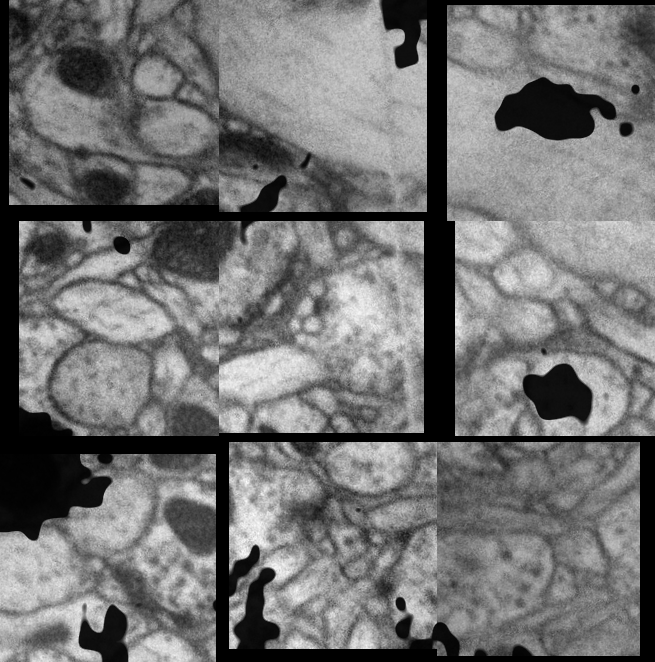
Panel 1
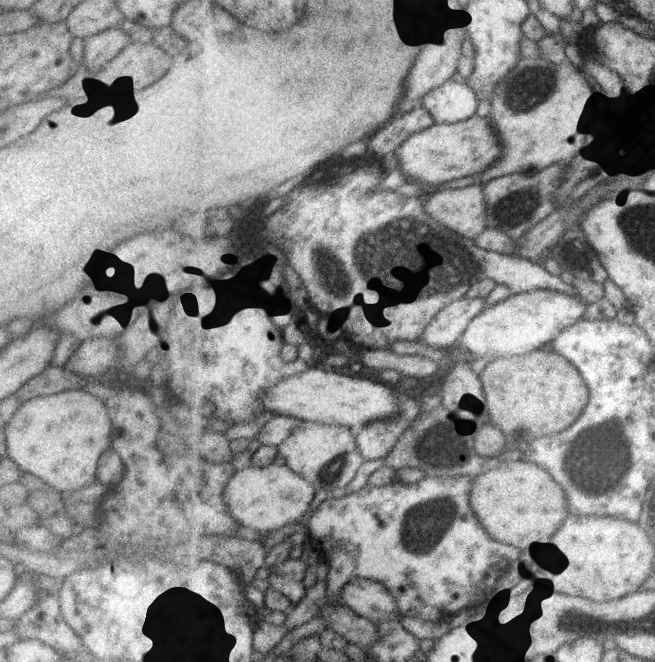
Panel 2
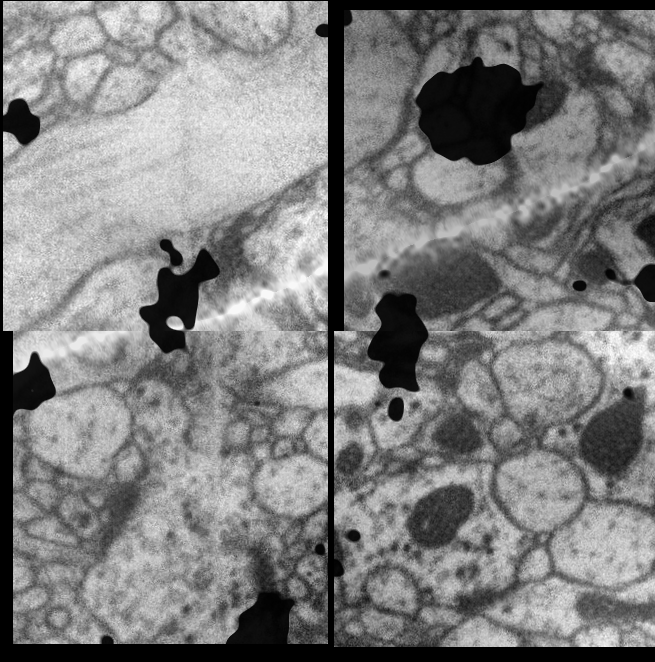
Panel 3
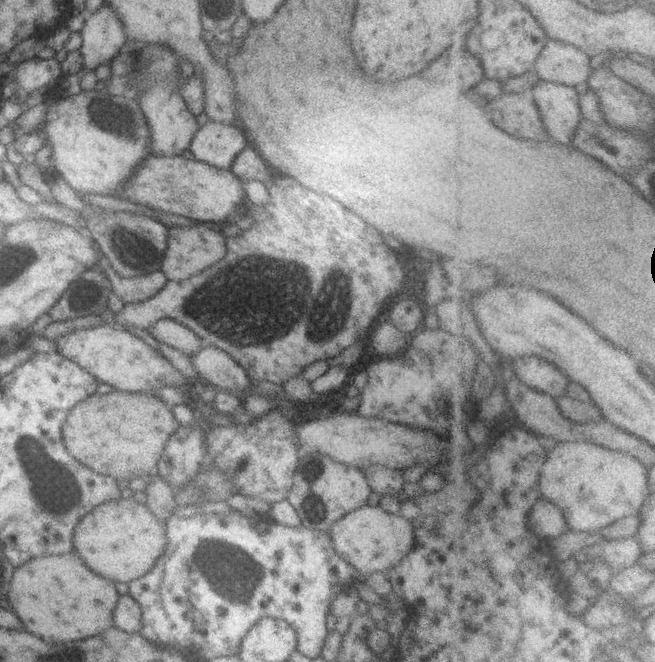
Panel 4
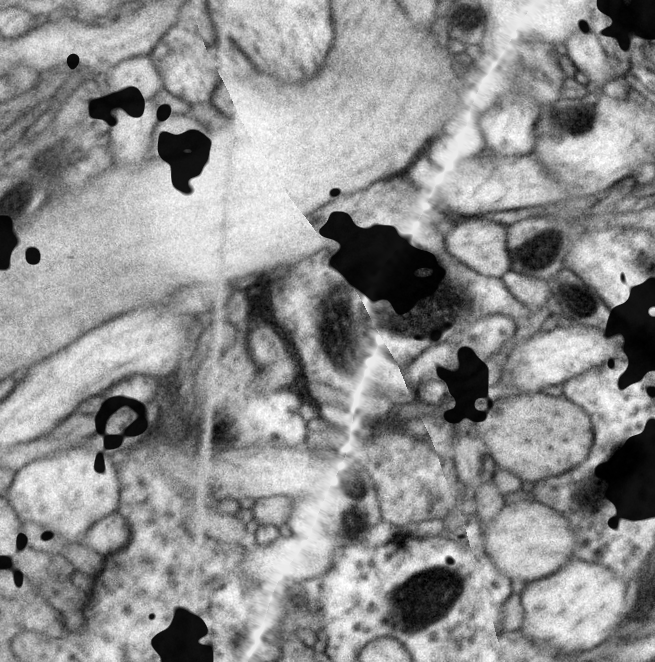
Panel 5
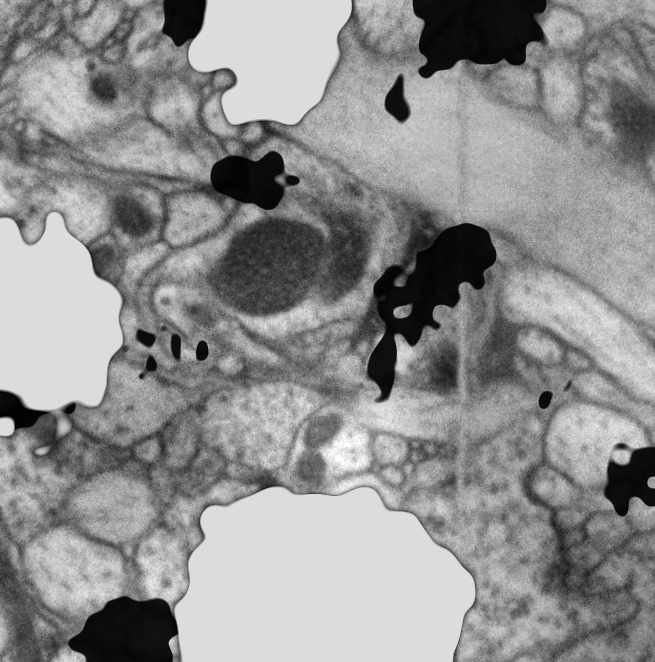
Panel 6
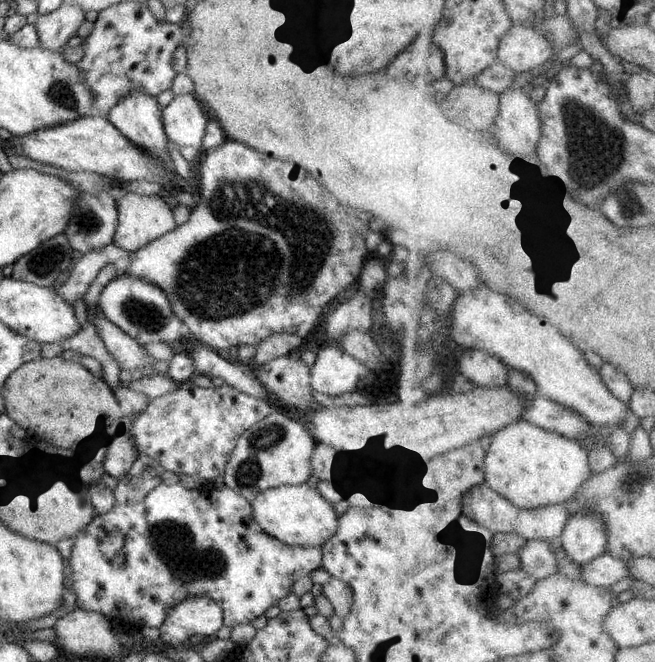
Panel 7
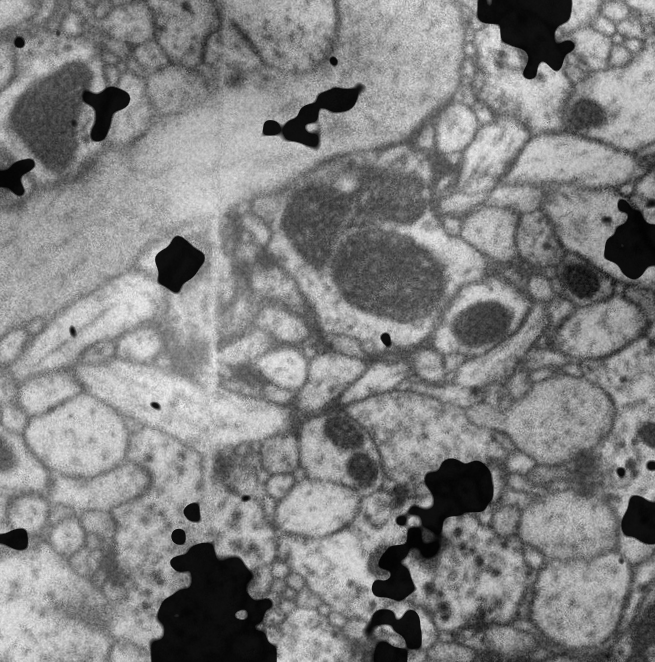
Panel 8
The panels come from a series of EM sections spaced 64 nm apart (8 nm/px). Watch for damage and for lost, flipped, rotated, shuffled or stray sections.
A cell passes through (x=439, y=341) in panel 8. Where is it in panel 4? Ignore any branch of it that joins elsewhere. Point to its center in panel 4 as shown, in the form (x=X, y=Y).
(x=166, y=330)

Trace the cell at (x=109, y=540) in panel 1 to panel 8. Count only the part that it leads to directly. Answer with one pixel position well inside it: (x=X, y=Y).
(x=565, y=525)

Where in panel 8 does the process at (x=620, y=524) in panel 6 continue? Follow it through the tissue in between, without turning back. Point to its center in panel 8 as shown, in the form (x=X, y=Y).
(x=67, y=537)

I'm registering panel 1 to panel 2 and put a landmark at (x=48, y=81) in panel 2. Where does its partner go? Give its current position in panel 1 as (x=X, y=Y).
(x=558, y=51)

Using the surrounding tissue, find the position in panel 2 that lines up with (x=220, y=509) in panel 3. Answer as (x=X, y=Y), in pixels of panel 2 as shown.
(x=197, y=518)

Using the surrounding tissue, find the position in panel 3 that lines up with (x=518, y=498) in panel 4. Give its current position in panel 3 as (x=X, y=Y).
(x=154, y=443)

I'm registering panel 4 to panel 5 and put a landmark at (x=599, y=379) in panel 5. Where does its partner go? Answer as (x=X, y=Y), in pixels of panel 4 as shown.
(x=60, y=373)

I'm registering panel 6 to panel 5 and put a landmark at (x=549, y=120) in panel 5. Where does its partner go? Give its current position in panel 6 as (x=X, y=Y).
(x=136, y=86)

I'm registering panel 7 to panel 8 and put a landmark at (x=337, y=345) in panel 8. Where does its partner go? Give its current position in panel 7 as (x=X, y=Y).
(x=283, y=348)

